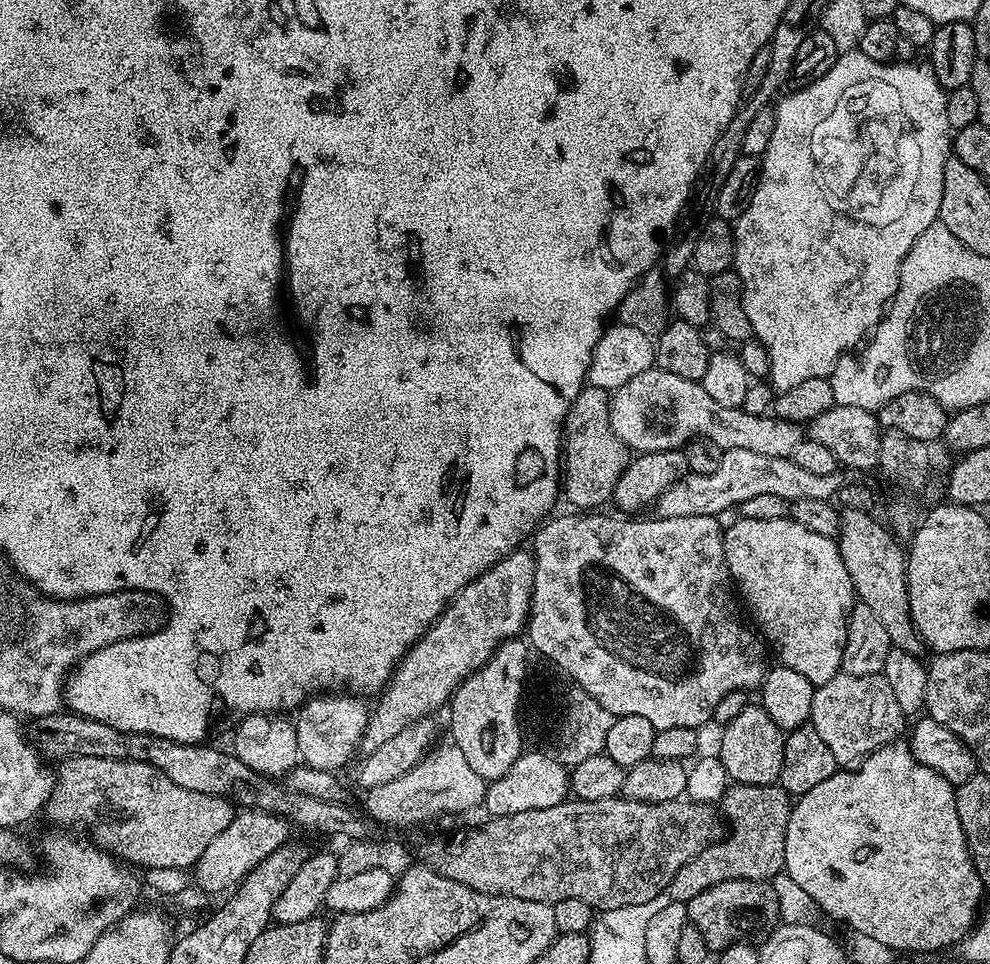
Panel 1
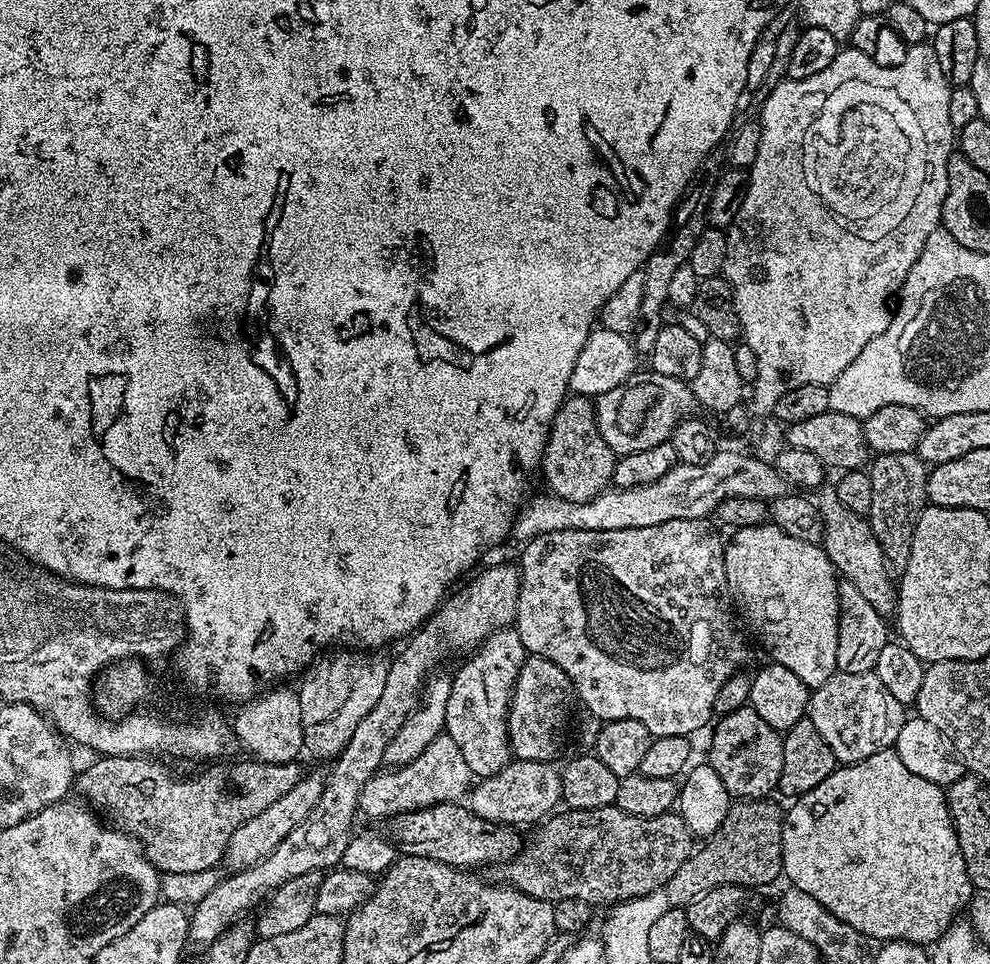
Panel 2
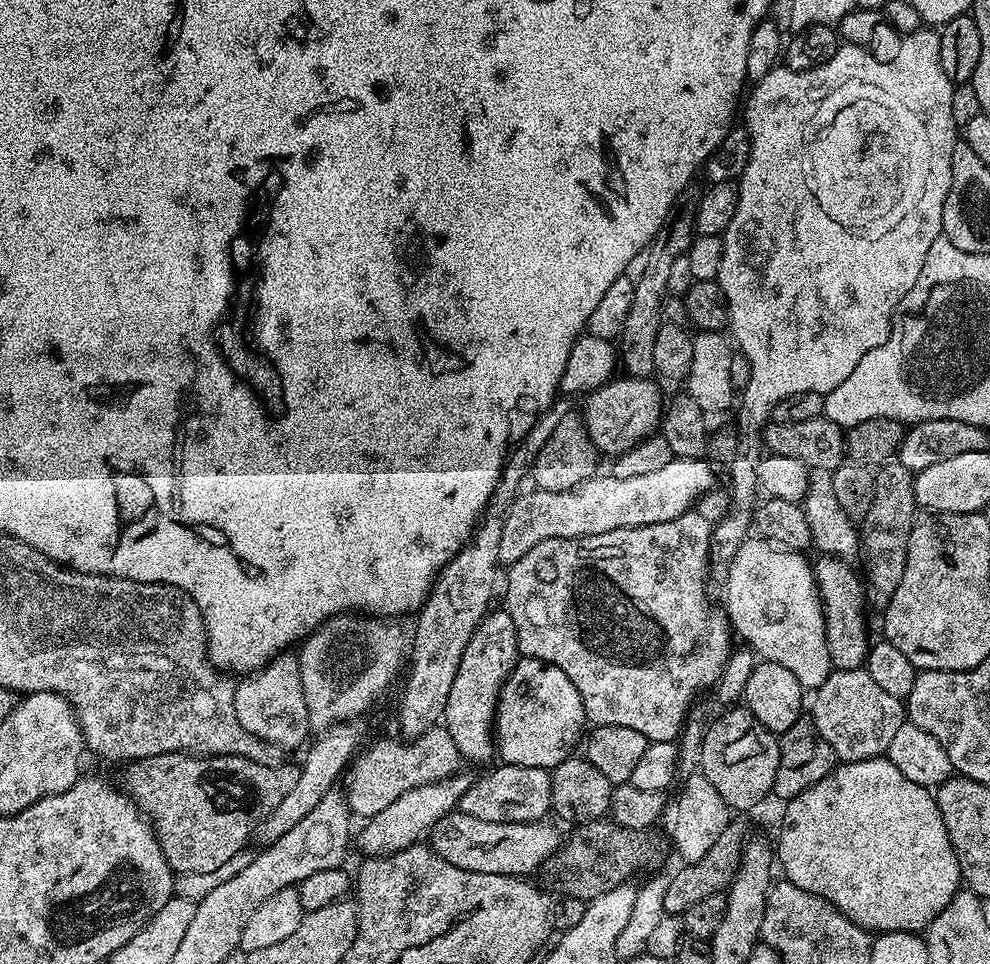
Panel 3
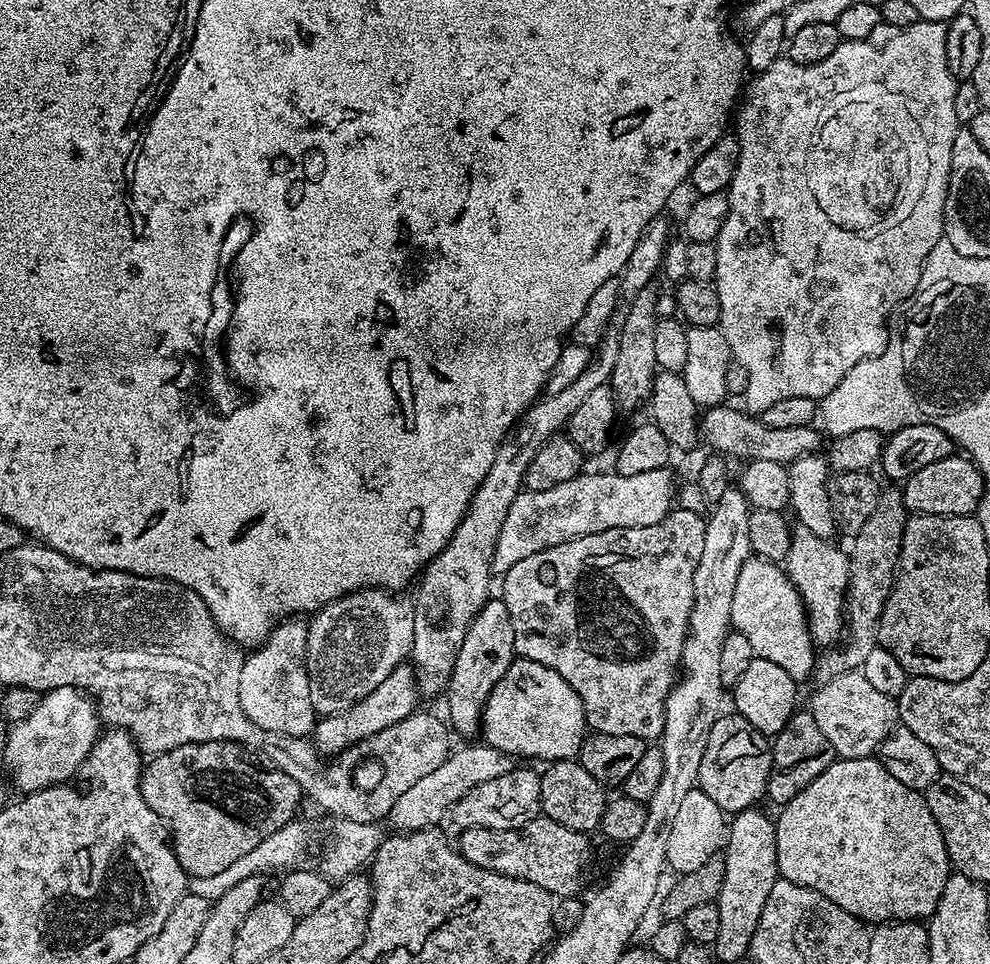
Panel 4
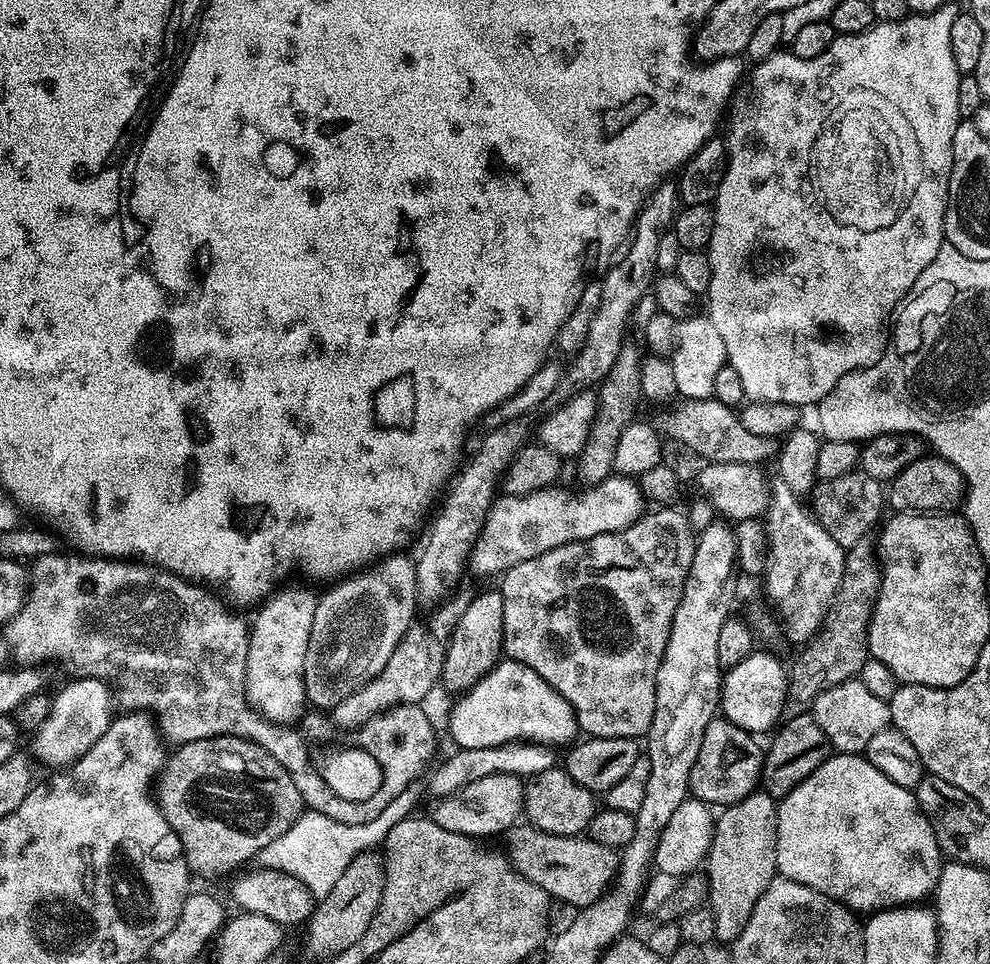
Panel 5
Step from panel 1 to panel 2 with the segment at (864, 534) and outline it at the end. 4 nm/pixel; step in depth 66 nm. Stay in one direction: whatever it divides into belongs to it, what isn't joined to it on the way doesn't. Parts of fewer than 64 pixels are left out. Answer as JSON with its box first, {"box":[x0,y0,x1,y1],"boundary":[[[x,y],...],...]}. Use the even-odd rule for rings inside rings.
{"box":[818,486,898,617],"boundary":[[[832,486],[819,489],[818,507],[824,527],[822,547],[837,573],[847,583],[858,586],[858,594],[862,594],[862,598],[866,598],[866,602],[870,602],[870,606],[874,606],[874,610],[878,610],[880,616],[891,617],[896,611],[898,584],[888,567],[888,560],[882,554],[882,546],[878,546],[878,538],[874,538],[872,527],[867,519],[854,514],[854,510],[842,506],[842,502],[838,502],[836,489]]]}

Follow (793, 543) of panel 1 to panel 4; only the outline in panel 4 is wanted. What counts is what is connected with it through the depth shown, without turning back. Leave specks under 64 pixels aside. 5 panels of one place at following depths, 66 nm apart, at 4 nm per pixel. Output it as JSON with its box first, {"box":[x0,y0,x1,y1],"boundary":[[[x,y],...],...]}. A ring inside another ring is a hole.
{"box":[730,558,818,682],"boundary":[[[749,558],[745,562],[742,570],[738,570],[738,582],[734,582],[730,614],[731,627],[747,638],[755,659],[782,666],[782,670],[786,670],[786,674],[797,682],[813,675],[818,648],[808,628],[804,599],[779,563],[763,558]]]}

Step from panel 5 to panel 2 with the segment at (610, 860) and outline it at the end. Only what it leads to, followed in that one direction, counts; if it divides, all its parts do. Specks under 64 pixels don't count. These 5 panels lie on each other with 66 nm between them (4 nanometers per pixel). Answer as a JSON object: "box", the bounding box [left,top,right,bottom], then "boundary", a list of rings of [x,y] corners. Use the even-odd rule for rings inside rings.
{"box":[372,801,522,870],"boundary":[[[455,801],[375,819],[372,830],[395,845],[401,855],[429,857],[461,870],[475,869],[475,864],[501,865],[511,860],[522,847],[515,827],[486,822],[475,816],[467,805]]]}

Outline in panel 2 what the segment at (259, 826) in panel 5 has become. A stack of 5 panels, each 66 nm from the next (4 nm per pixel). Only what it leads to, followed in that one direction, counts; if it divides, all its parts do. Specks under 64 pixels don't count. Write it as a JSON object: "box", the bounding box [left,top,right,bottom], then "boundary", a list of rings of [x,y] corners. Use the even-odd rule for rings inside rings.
{"box":[75,756,302,874],"boundary":[[[106,756],[93,760],[96,761],[84,773],[81,771],[75,777],[75,791],[80,791],[79,795],[121,832],[136,837],[149,862],[161,874],[190,874],[194,870],[216,868],[217,861],[221,861],[227,853],[234,830],[238,830],[242,822],[262,814],[266,806],[274,806],[282,794],[290,794],[290,790],[294,790],[302,779],[299,763],[262,764],[255,758],[248,758],[245,764],[236,764],[232,769],[208,766],[197,780],[179,780],[162,765],[155,764],[152,761],[155,759],[144,756]]]}

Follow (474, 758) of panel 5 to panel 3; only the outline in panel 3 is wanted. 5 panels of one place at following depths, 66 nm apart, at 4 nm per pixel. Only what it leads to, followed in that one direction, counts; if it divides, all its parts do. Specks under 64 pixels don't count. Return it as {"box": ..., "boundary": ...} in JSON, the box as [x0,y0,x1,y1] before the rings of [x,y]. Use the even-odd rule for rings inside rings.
{"box":[354,770,473,857],"boundary":[[[461,770],[454,776],[448,776],[445,780],[430,782],[426,786],[416,786],[414,790],[403,792],[386,810],[382,810],[377,816],[371,817],[364,829],[359,829],[354,844],[361,848],[365,857],[389,856],[395,852],[401,852],[404,848],[411,848],[417,843],[419,836],[424,837],[435,827],[444,816],[457,811],[462,794],[472,785],[473,777],[467,776],[467,771]]]}

